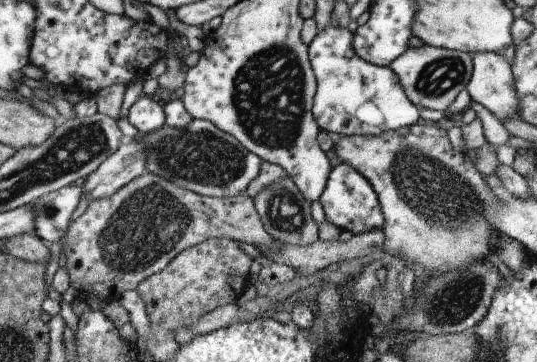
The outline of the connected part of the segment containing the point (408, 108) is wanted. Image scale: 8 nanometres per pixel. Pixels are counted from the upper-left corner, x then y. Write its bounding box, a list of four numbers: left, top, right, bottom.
[306,26,419,135]

